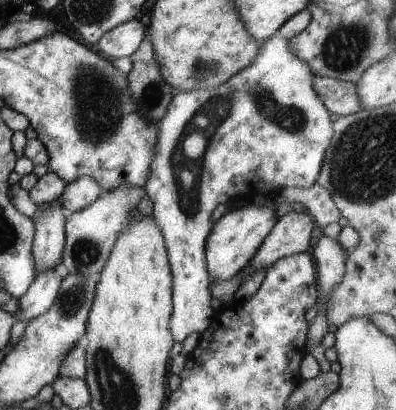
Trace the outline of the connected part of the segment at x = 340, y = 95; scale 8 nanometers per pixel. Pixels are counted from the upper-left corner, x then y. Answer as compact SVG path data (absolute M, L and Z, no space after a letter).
M315 76L313 89L315 89L317 97L323 101L329 114L343 116L362 109L359 95L357 95L357 87L353 83Z

